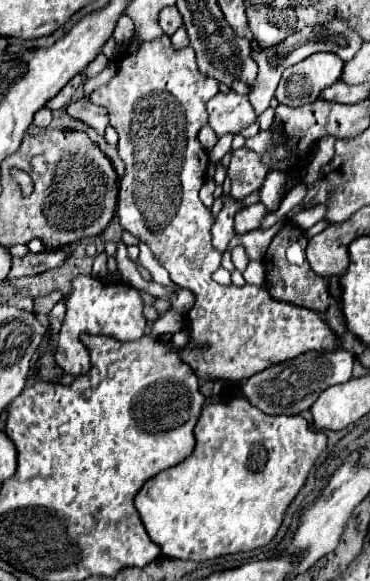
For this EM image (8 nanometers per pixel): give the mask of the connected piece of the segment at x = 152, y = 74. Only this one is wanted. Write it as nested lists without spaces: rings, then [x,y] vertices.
[[[162,35],[160,39],[154,39],[154,41],[138,41],[138,49],[134,55],[128,55],[124,53],[122,59],[118,61],[116,65],[116,73],[114,77],[102,85],[100,89],[96,89],[92,95],[90,95],[90,101],[96,103],[96,105],[106,105],[108,107],[108,113],[110,113],[110,125],[116,129],[118,133],[118,151],[120,151],[120,157],[124,159],[126,163],[126,173],[124,177],[120,179],[120,203],[118,203],[118,219],[120,219],[120,225],[132,233],[134,237],[138,237],[142,243],[146,243],[154,257],[168,269],[170,273],[170,279],[182,287],[182,289],[188,289],[192,295],[194,295],[194,307],[184,315],[184,327],[188,327],[190,331],[190,337],[188,337],[188,343],[178,349],[178,357],[188,363],[194,373],[200,377],[200,379],[222,379],[222,381],[242,381],[242,379],[248,379],[250,375],[266,369],[268,365],[274,365],[274,363],[280,363],[280,361],[286,361],[286,359],[292,359],[292,357],[298,357],[306,351],[326,351],[326,349],[338,349],[338,337],[332,333],[332,329],[326,325],[326,321],[314,313],[314,311],[308,311],[308,309],[302,309],[298,305],[290,305],[290,303],[282,303],[282,301],[276,301],[270,297],[270,293],[264,289],[264,287],[254,287],[254,285],[248,285],[248,287],[236,287],[236,285],[218,285],[214,279],[212,279],[212,273],[214,273],[221,266],[222,253],[218,249],[214,249],[212,245],[212,235],[210,235],[210,229],[212,229],[212,213],[208,207],[202,205],[202,201],[198,199],[198,191],[200,187],[204,185],[206,181],[206,169],[208,169],[208,153],[204,151],[204,147],[200,145],[198,141],[198,131],[208,123],[208,113],[206,113],[206,101],[212,99],[214,95],[218,93],[218,81],[214,77],[208,77],[208,75],[202,75],[198,71],[198,63],[196,63],[196,53],[192,47],[184,47],[182,51],[176,51],[172,47],[172,41],[168,35]]]

